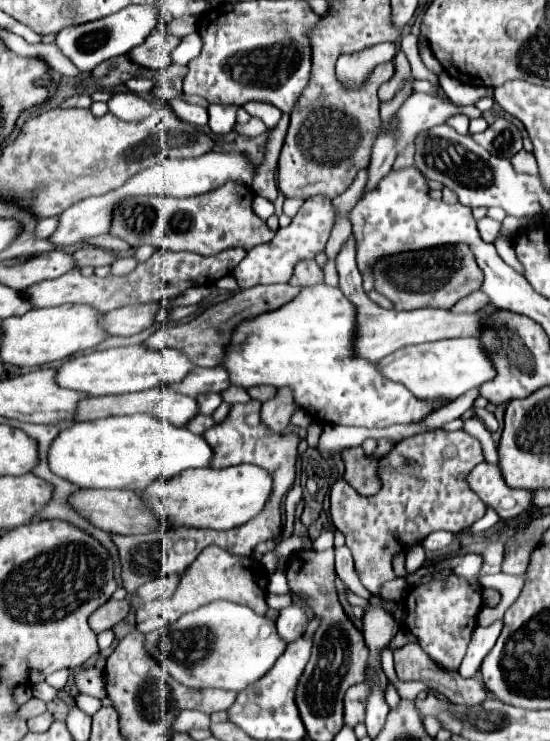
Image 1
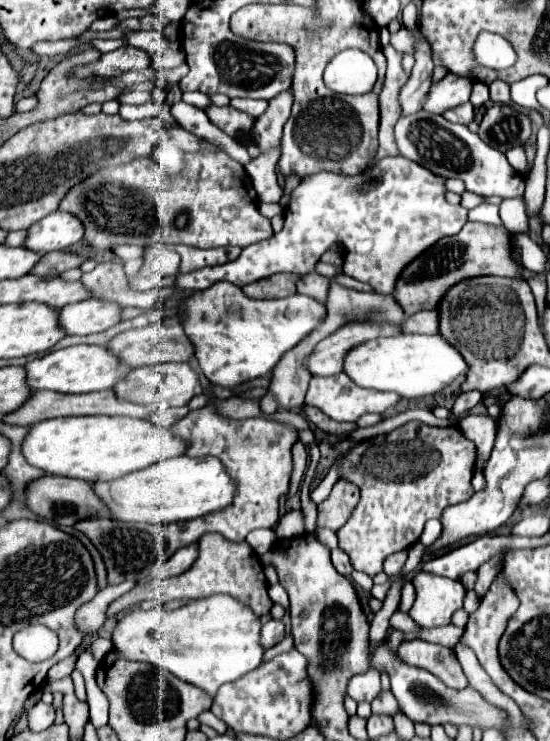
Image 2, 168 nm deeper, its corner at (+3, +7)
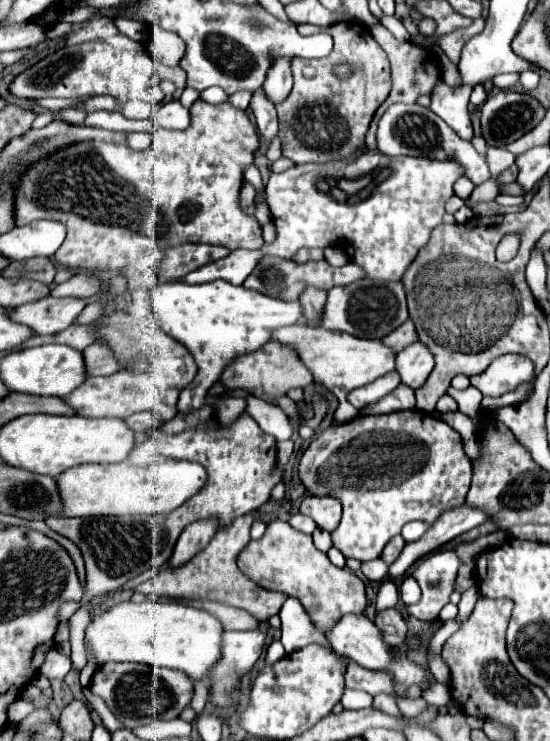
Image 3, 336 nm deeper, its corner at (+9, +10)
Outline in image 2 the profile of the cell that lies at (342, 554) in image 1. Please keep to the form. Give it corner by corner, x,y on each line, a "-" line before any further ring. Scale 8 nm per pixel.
335,548
335,550
331,550
331,560
333,560
333,566
337,568
337,572
341,572
343,576
351,576
351,572
353,572
353,566
351,566
351,562
349,562
349,556
343,552
343,550
339,550
339,548

